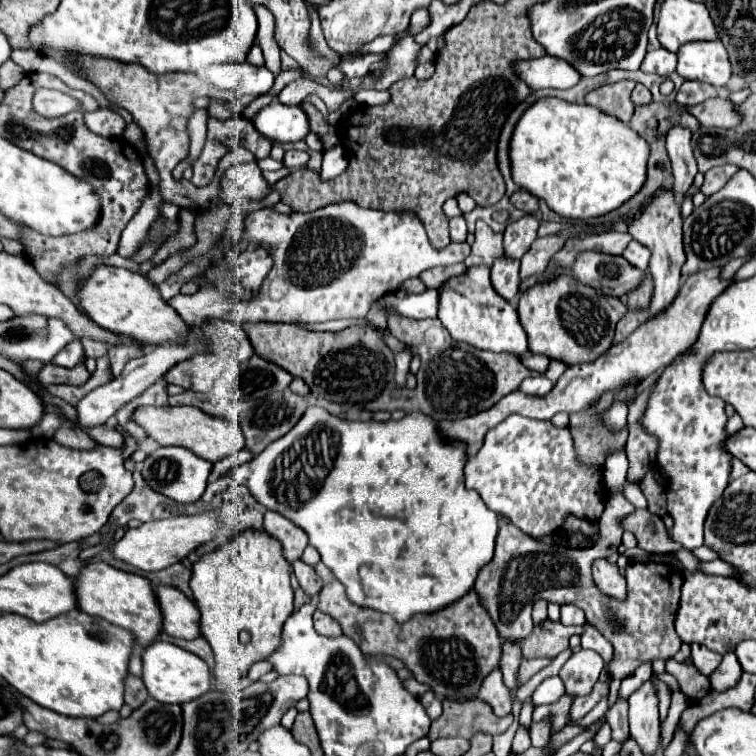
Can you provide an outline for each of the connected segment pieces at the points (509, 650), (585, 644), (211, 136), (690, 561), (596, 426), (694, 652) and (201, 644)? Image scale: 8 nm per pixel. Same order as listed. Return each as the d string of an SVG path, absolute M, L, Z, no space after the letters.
M505 642L501 646L503 654L501 654L501 672L503 672L503 682L505 686L513 692L519 686L517 674L519 674L519 666L523 660L521 654L521 642Z
M587 622L583 626L583 634L581 634L581 648L591 648L591 650L599 652L601 658L605 660L605 664L613 656L613 646L609 646L609 642L601 636L601 632L595 626L589 626Z
M243 114L233 116L225 122L209 118L207 122L207 142L199 156L199 160L193 164L193 178L191 182L195 186L207 186L213 180L217 162L233 148L247 148L255 154L255 158L267 158L271 152L271 140L261 136L249 118Z
M681 548L681 550L675 552L675 556L681 560L681 564L683 564L683 568L685 568L687 572L701 572L701 564L703 564L703 560L699 560L691 550Z
M605 394L595 408L569 416L577 460L589 462L589 466L597 466L597 470L603 470L605 454L609 454L609 450L623 450L627 442L627 428L613 434L607 432L595 418L595 414L605 410L611 402L613 394Z
M691 644L691 658L693 658L695 668L703 676L711 676L721 662L721 654L711 652L707 646L701 646L701 644Z
M161 632L161 634L159 634L159 640L167 640L167 642L171 642L171 644L175 644L175 646L179 646L179 648L185 648L185 650L189 650L189 652L197 654L197 656L199 656L199 658L203 658L203 660L207 662L207 666L213 670L213 666L215 666L213 650L211 650L211 646L209 646L209 642L207 642L205 638L179 640L179 638L171 638L171 636L167 636L165 632Z

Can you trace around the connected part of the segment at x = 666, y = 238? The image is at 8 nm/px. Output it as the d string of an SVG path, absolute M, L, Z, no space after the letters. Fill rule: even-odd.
M661 188L635 214L631 214L631 218L627 222L627 232L651 250L649 272L653 274L653 280L655 280L655 292L653 292L649 308L653 314L661 312L665 306L669 306L681 288L681 282L679 282L681 266L685 262L685 252L683 252L683 242L681 242L681 232L683 232L681 224L683 224L681 208L673 198L671 188ZM665 190L669 190L669 194L665 194Z

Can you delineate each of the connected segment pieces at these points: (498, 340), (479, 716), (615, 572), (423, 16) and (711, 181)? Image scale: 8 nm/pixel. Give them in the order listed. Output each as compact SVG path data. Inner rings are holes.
M471 266L467 268L465 278L451 278L441 286L439 320L453 338L475 348L489 352L509 352L515 356L523 356L527 352L527 336L519 324L517 310L505 298L501 298L497 290L493 290L487 266Z
M443 698L443 714L431 722L427 738L429 740L449 738L449 736L471 738L471 734L477 730L495 736L505 732L512 722L512 714L504 718L495 716L487 702L481 700L453 702L449 698Z
M599 558L597 562L593 562L593 580L603 594L615 596L619 600L625 598L625 578L621 576L617 564Z
M420 8L415 10L412 14L413 21L410 23L409 35L419 34L429 22L429 13L427 8Z
M725 164L725 166L717 166L713 170L709 170L705 174L705 180L703 180L703 186L699 188L705 196L711 196L713 192L717 192L719 188L723 188L723 184L737 172L737 166L733 164Z

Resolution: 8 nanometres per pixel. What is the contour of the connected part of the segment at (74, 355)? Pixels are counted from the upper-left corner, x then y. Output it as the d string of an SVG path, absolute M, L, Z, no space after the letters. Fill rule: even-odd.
M73 340L55 356L53 362L59 364L59 366L65 366L65 368L73 368L73 366L77 366L81 362L83 356L85 356L83 344L79 340Z

